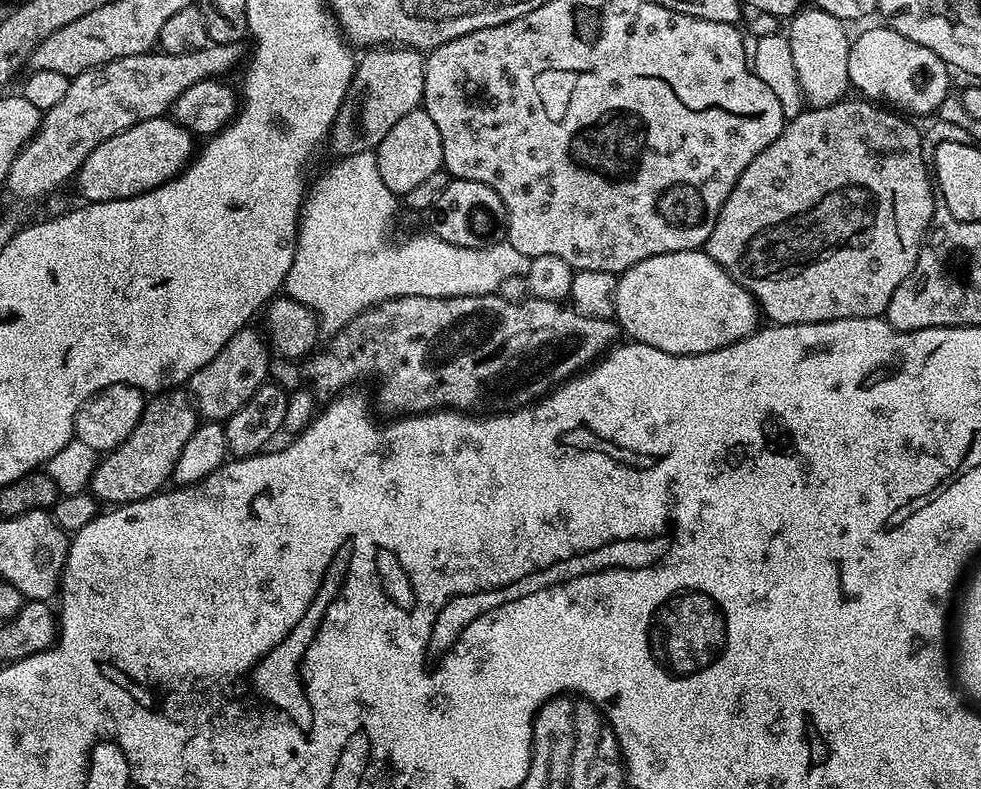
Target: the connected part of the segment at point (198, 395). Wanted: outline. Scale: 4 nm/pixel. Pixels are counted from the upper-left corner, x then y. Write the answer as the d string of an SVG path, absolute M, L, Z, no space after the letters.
M249 326L238 330L202 370L198 370L188 381L186 388L196 406L197 413L208 422L226 422L261 388L270 376L270 345L263 335L260 336Z

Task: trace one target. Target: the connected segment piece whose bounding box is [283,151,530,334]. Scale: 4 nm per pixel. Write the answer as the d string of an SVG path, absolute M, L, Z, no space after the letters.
M375 151L363 152L346 156L335 161L337 164L321 178L316 184L316 189L307 193L304 207L300 214L300 228L296 232L296 249L294 250L294 262L290 266L290 274L286 274L283 291L291 299L302 302L306 307L312 309L316 314L318 328L321 333L335 334L341 332L349 322L358 314L362 314L367 308L374 304L381 304L387 300L397 300L407 296L417 296L418 298L454 298L455 296L491 296L503 286L507 280L512 280L515 276L527 277L530 258L507 242L489 242L483 248L467 248L466 246L454 246L442 238L425 234L425 236L408 236L405 240L396 237L396 204L398 208L398 196L386 188L386 184L379 177L378 162Z

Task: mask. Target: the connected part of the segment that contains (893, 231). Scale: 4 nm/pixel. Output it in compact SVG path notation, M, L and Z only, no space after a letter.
M845 98L825 108L809 107L791 117L785 123L782 134L778 134L778 138L774 138L774 142L770 142L770 146L766 146L766 150L762 150L762 154L758 154L758 158L754 158L746 170L742 170L734 190L730 190L714 222L714 230L710 230L706 245L708 257L718 262L718 266L722 266L730 278L737 280L756 299L761 313L767 319L769 316L772 324L821 324L850 318L883 317L888 311L890 298L894 298L894 290L898 290L898 286L902 286L902 282L906 282L914 270L925 235L932 228L936 193L924 155L921 129L916 129L911 119L879 103L867 98L852 99Z

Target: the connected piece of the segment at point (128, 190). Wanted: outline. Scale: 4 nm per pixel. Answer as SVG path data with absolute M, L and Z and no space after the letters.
M167 115L138 122L102 142L76 171L74 185L90 204L110 202L154 190L188 167L194 156L194 137Z

